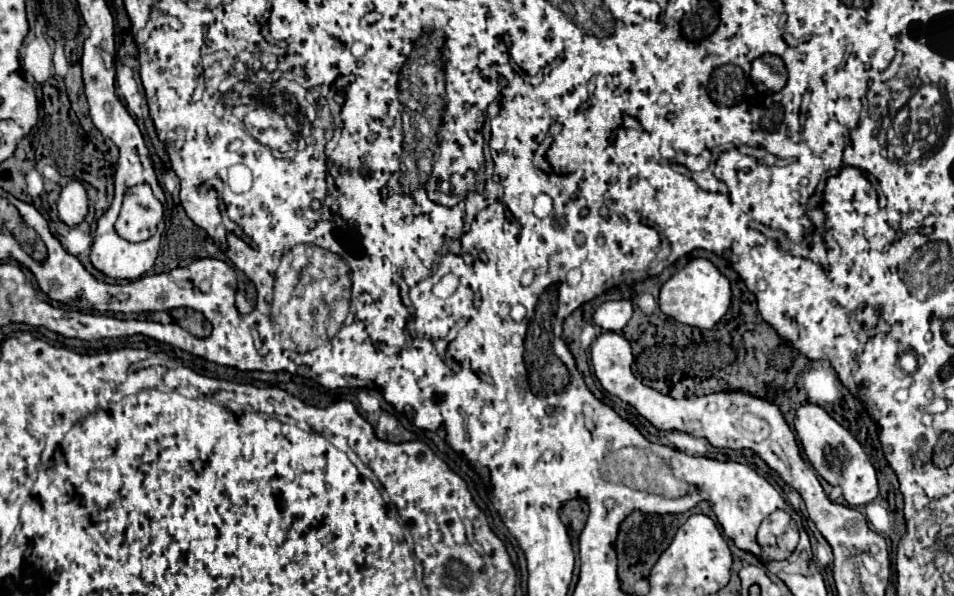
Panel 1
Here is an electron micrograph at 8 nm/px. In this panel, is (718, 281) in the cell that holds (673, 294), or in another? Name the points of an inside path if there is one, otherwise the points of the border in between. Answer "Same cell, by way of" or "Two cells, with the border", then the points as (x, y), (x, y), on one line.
Same cell, by way of (695, 288)

